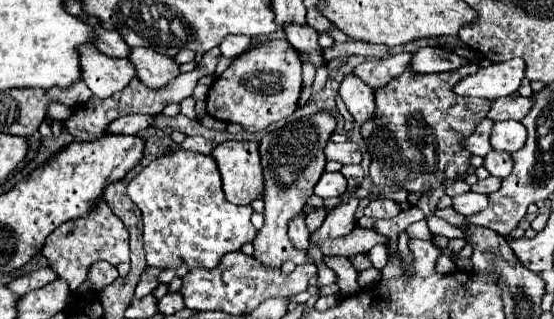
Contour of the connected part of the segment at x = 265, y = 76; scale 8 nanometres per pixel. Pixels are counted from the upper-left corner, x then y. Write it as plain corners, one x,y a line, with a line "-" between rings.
265,39
239,55
223,75
215,79
207,95
207,111
225,123
239,123
257,133
271,123
289,117
297,109
301,93
301,59
287,39

